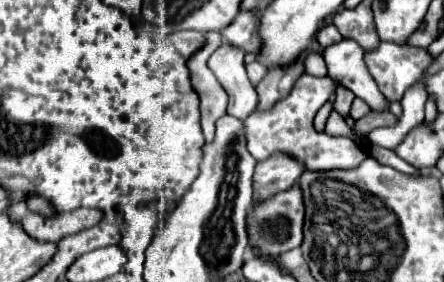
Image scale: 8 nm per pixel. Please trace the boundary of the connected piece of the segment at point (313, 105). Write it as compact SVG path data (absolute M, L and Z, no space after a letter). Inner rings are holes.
M304 74L296 84L294 90L278 100L270 110L258 110L254 116L244 120L244 136L246 136L246 148L248 152L260 162L266 160L270 154L286 152L294 158L302 160L308 170L332 170L332 168L350 168L360 164L368 150L364 146L350 140L346 136L330 136L324 132L318 132L314 128L314 116L318 108L328 100L328 96L334 92L334 82L326 78L316 78L310 74Z

